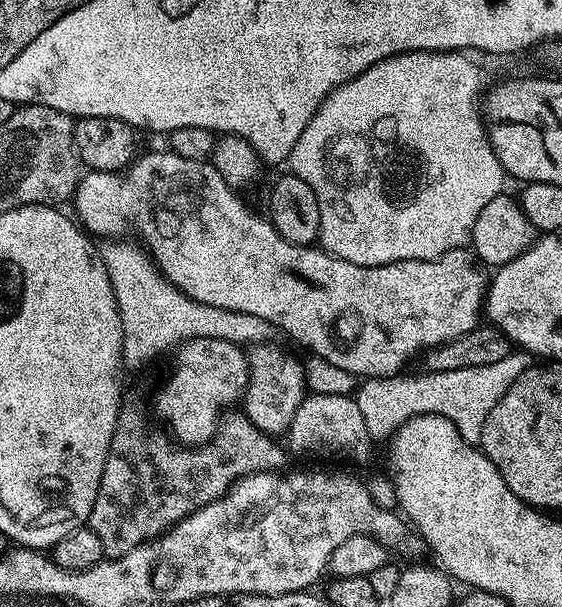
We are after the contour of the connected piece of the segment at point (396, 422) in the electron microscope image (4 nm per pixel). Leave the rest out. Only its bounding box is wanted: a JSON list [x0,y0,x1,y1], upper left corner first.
[354,350,534,444]

